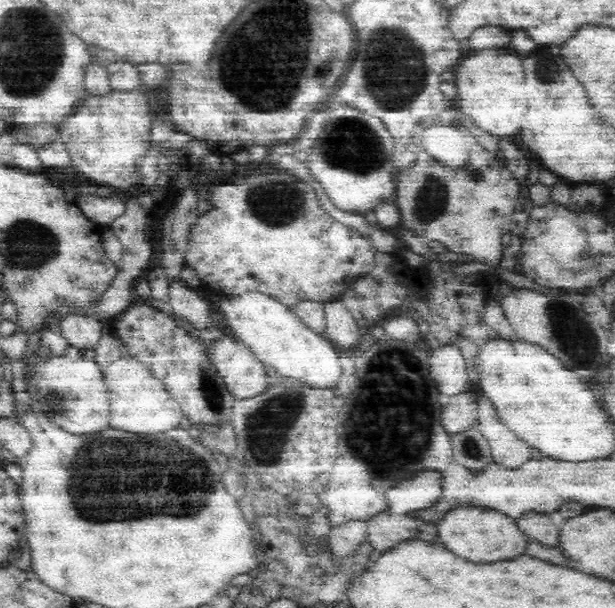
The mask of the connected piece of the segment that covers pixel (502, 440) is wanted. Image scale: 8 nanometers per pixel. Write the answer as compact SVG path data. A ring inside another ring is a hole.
M479 400L479 402L477 425L490 443L493 460L510 468L528 460L530 446L518 436L514 436L514 432L506 430L506 426L498 420L489 400Z

